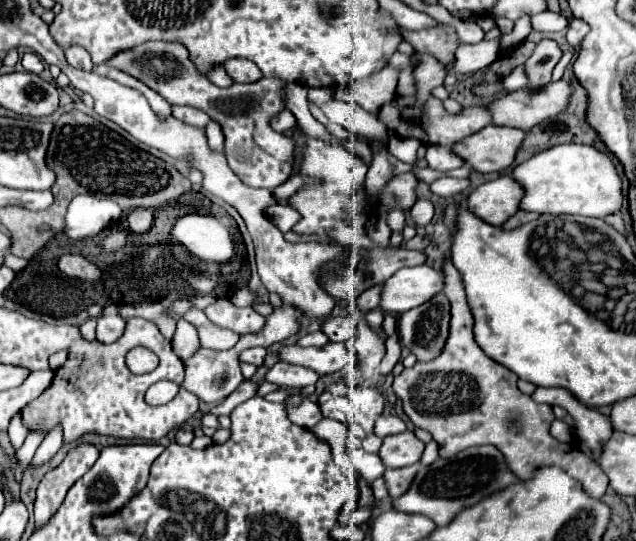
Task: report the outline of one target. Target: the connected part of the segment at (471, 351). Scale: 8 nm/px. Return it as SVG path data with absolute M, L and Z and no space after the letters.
M447 257L443 259L441 271L445 275L443 293L451 301L451 333L445 343L445 349L441 351L441 355L437 359L433 359L429 363L415 363L411 369L403 369L403 373L399 377L395 377L393 391L401 397L403 411L407 413L407 417L413 421L415 427L431 431L433 439L437 439L437 443L439 443L441 457L453 457L453 453L459 453L461 449L467 449L469 445L487 445L489 443L489 445L495 445L503 453L509 471L513 471L519 479L531 477L531 473L539 467L555 465L555 467L565 469L573 479L581 481L583 489L591 497L603 497L609 481L607 481L605 473L601 471L601 467L595 461L591 461L585 453L575 449L573 445L557 441L549 433L549 425L555 419L551 407L535 403L529 395L523 395L517 387L517 381L519 381L517 373L509 371L507 367L499 365L497 361L489 359L483 353L483 349L473 339L473 317L471 317L469 305L465 301L465 289L463 289L459 271L453 267L451 259L447 259Z

